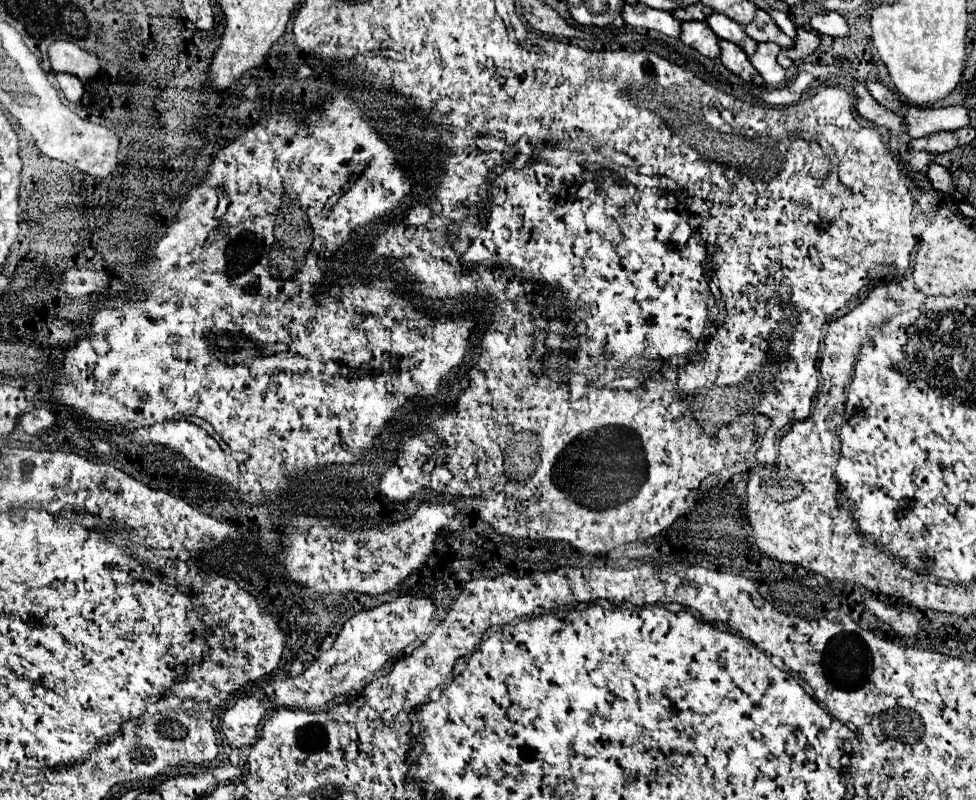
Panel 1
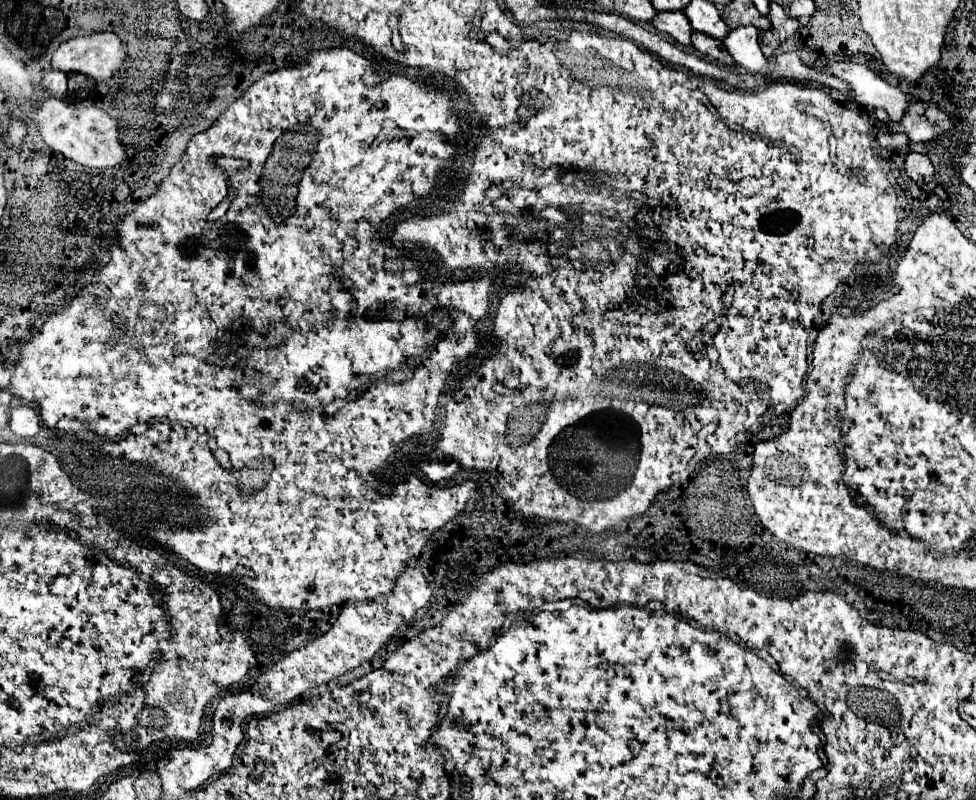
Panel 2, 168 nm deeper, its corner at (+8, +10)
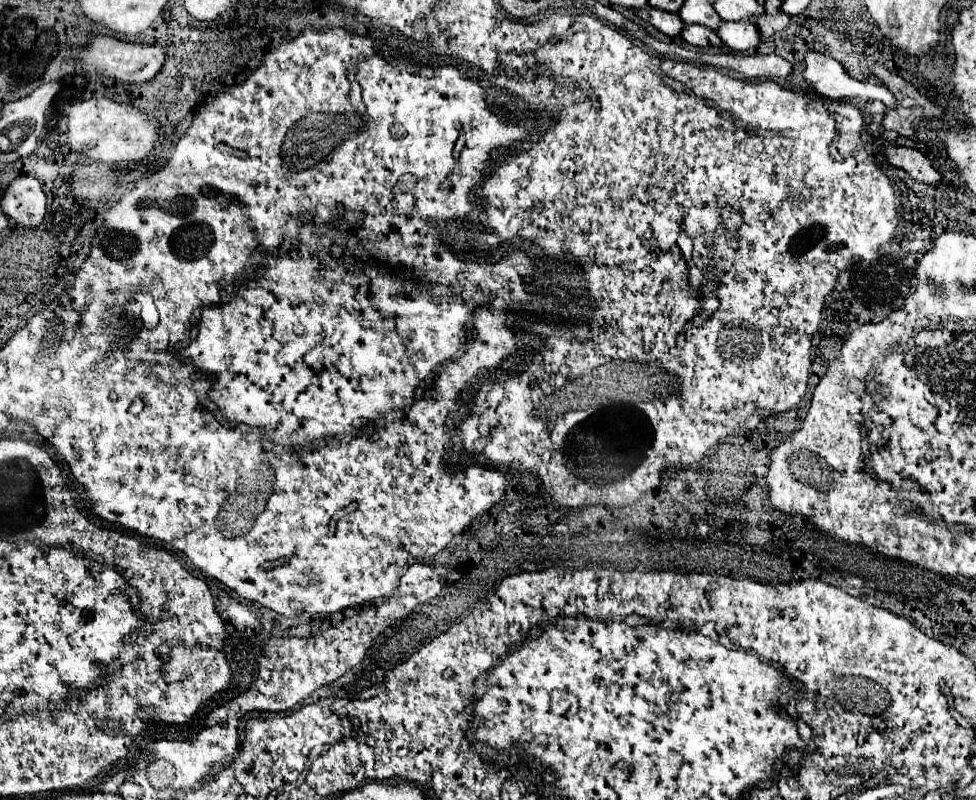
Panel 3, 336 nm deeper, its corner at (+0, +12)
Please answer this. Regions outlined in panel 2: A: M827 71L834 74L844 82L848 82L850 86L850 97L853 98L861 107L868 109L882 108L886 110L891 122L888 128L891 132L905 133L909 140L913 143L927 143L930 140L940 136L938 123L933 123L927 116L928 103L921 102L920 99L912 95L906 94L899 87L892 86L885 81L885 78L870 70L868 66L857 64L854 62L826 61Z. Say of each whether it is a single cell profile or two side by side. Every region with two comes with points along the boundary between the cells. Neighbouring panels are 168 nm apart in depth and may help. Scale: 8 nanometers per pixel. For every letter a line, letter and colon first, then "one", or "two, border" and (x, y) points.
A: two, border (920, 102), (913, 102), (905, 110), (901, 119), (891, 121)

